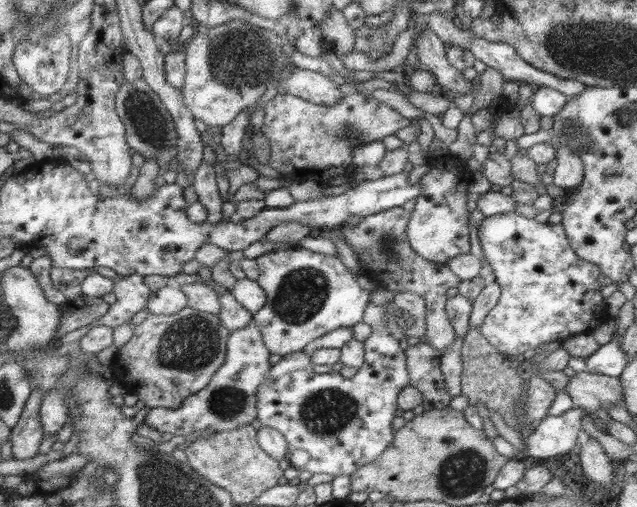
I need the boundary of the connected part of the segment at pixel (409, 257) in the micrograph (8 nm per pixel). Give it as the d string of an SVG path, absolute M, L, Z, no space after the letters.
M392 207L379 213L359 218L356 225L341 224L339 231L347 247L358 255L363 268L362 273L373 285L389 291L401 291L419 295L425 301L425 337L427 343L440 353L454 340L454 329L444 311L447 297L445 291L455 287L458 281L454 273L444 263L423 259L409 245L406 229L410 212L401 207Z

